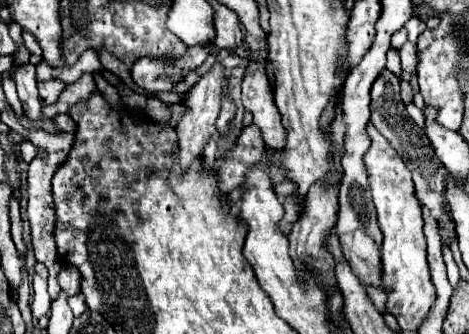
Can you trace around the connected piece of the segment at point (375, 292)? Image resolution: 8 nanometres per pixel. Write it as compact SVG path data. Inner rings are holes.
M367 286L366 292L371 301L373 301L375 307L377 307L377 310L381 314L383 314L386 311L386 301L387 301L386 293L379 288L375 288L372 286Z

